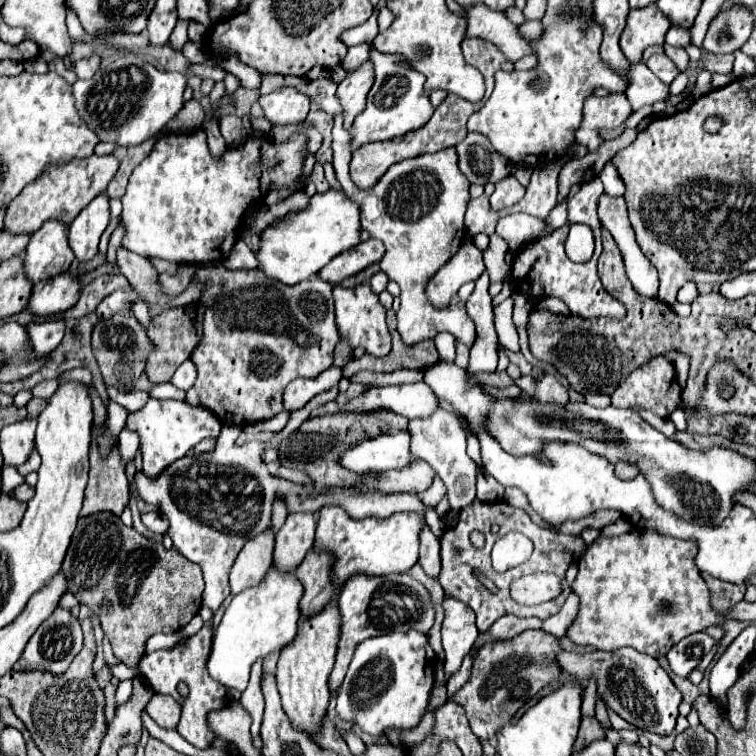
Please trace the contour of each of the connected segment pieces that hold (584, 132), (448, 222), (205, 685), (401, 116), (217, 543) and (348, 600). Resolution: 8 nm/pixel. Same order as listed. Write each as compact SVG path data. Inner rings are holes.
M625 93L609 94L606 97L590 95L584 101L584 119L576 129L574 137L580 145L588 147L588 151L598 149L598 145L602 143L602 139L596 133L598 127L618 127L631 113L632 108Z
M335 115L332 129L332 149L334 149L334 171L344 193L360 203L362 209L362 229L384 243L386 255L380 261L380 269L390 281L400 285L400 309L398 309L398 333L406 345L416 345L426 339L434 339L436 333L452 333L464 345L472 345L476 339L474 323L466 313L460 297L452 299L444 311L438 311L426 297L424 289L430 277L444 267L464 243L464 213L470 201L470 181L460 173L456 165L456 149L448 147L434 155L420 155L414 159L404 159L388 169L388 173L370 189L358 189L346 167L346 153L350 151L350 133L344 129L342 115Z
M204 625L192 639L188 639L182 645L178 645L176 649L146 653L142 657L142 661L140 661L142 675L148 679L152 689L156 693L164 693L164 695L174 697L182 705L182 717L180 717L180 723L178 723L176 729L188 743L192 743L198 749L208 749L212 745L216 735L208 727L208 719L206 717L208 717L210 711L226 707L226 691L228 691L224 685L214 681L208 675L208 669L206 669L206 661L208 661L210 649L212 649L212 635L214 635L214 629L210 625ZM180 681L184 681L190 687L190 695L186 699L182 699L180 693L176 691L176 685Z
M372 49L370 59L374 63L374 85L368 93L366 109L354 119L352 125L352 149L362 147L372 141L388 141L426 125L434 113L432 103L428 99L428 91L424 89L424 75L414 69L398 65L398 57L388 57L384 53L376 53Z
M224 427L216 451L174 461L158 481L150 481L142 473L136 473L134 477L138 495L168 517L168 535L174 541L174 547L188 561L202 567L206 581L202 603L212 611L216 611L230 595L228 569L236 561L244 543L268 529L274 493L284 487L284 481L272 477L260 459L262 449L266 447L270 447L270 443L260 441L250 441L238 447L234 445L232 429Z
M408 573L386 575L386 577L352 575L350 579L344 581L344 587L338 597L338 607L342 613L342 635L336 651L336 663L330 673L330 691L336 691L342 685L348 665L354 657L354 649L360 641L376 635L386 635L390 631L416 629L420 633L428 633L436 613L428 589L420 581L412 579Z

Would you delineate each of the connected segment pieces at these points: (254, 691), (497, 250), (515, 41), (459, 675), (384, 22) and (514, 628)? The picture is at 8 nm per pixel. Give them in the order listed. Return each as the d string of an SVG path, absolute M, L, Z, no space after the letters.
M258 659L252 665L248 689L242 693L242 705L252 715L252 737L256 737L260 733L262 715L264 715L264 697L260 691L260 679L262 679L262 659Z
M496 233L490 235L490 247L484 251L484 263L492 283L503 282L510 275L511 268L504 262L506 251L508 243Z
M486 5L464 7L466 11L466 37L482 37L486 41L494 41L494 45L510 59L518 61L524 55L534 55L530 43L518 33L518 27L508 21L508 17L500 11L492 11Z
M468 654L462 661L461 668L452 677L450 677L447 683L447 695L448 699L453 697L453 694L458 691L470 678L471 669L473 665L473 659Z
M382 3L382 7L380 7L380 15L378 15L378 27L380 27L380 31L388 29L392 21L394 21L394 13L386 7L386 3Z
M504 615L490 627L488 634L497 640L505 640L520 635L526 629L542 629L542 621L536 617L520 619L516 615Z

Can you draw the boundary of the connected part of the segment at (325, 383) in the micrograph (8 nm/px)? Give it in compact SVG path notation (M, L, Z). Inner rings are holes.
M332 367L332 369L328 369L328 373L322 373L320 377L292 381L292 385L286 387L284 397L282 397L284 411L294 413L294 411L302 409L316 393L322 393L324 389L330 389L330 387L338 385L340 379L342 379L342 369Z

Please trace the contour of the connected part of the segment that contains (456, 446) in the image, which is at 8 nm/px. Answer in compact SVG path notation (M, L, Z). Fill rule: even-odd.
M444 409L434 411L430 417L410 419L406 425L406 431L410 433L410 455L416 459L424 459L438 473L438 477L448 487L452 511L460 511L476 499L476 465L466 455L466 439L468 433L474 433L474 429L470 425L462 425L468 425L468 421L464 423L464 417L460 413Z

